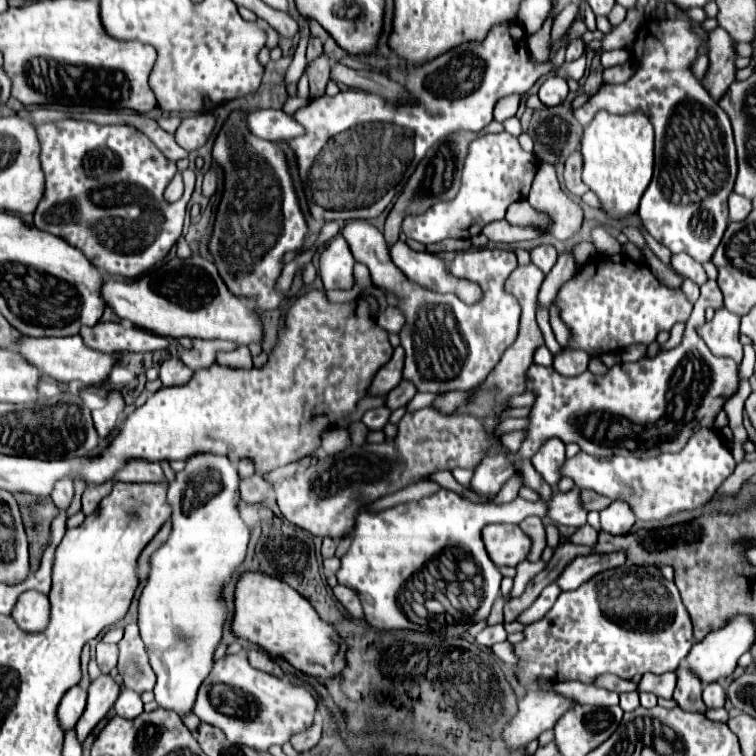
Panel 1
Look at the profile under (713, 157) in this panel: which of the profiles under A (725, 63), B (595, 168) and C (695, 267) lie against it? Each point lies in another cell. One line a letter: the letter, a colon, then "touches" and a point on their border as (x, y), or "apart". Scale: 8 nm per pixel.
A: touches (708, 92)
B: touches (654, 142)
C: touches (689, 255)

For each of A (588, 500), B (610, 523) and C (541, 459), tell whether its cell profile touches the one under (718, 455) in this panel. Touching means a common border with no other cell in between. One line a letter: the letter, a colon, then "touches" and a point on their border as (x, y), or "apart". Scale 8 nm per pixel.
A: touches (596, 493)
B: touches (626, 506)
C: touches (562, 467)

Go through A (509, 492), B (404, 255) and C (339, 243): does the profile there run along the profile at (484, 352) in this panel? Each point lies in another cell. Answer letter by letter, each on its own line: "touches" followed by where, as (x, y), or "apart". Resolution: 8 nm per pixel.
A: apart
B: touches (437, 290)
C: touches (349, 246)

